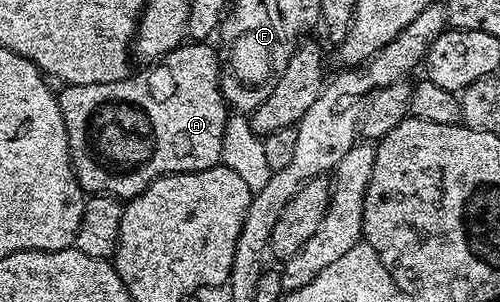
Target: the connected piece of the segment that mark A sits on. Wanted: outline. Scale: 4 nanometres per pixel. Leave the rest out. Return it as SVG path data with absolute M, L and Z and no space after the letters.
M185 42L175 51L168 52L160 62L149 66L146 72L134 71L124 80L116 80L110 84L71 84L62 87L62 92L56 93L57 105L63 114L63 126L67 130L69 157L73 160L73 173L77 175L82 192L116 196L122 201L128 202L143 190L147 190L147 186L161 176L171 176L174 172L202 172L208 168L216 168L221 164L221 147L223 146L223 130L227 119L227 105L225 96L221 92L219 52L216 47L212 48L211 45L212 43L209 42Z

